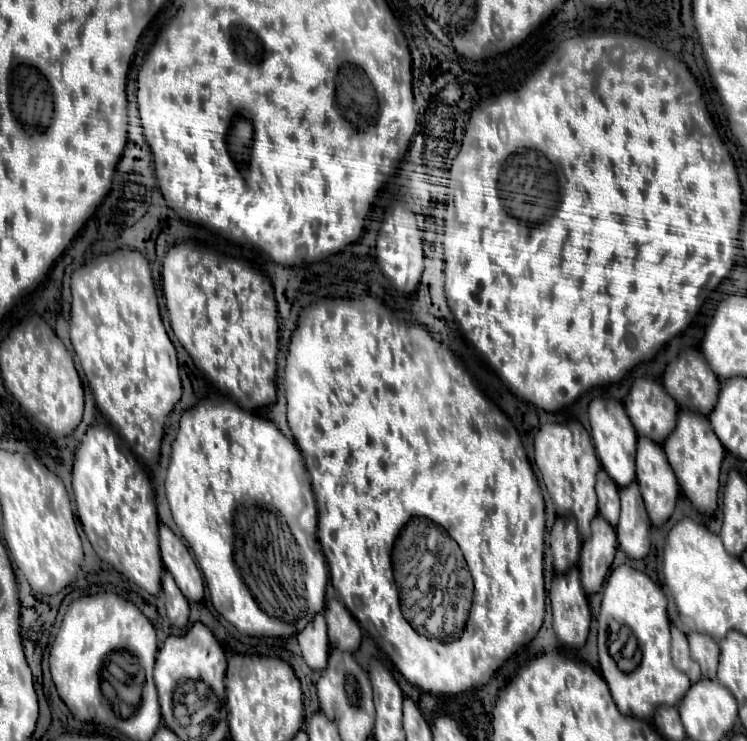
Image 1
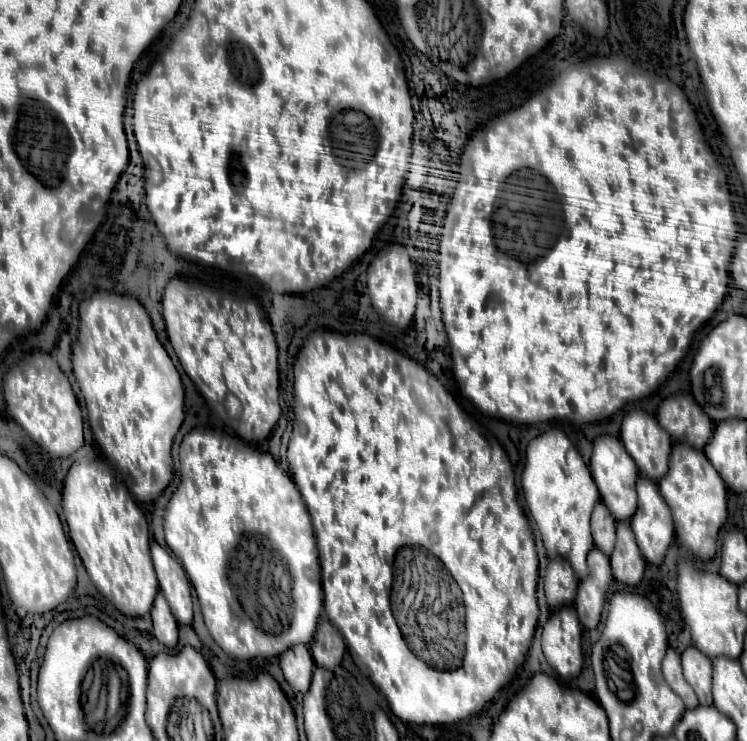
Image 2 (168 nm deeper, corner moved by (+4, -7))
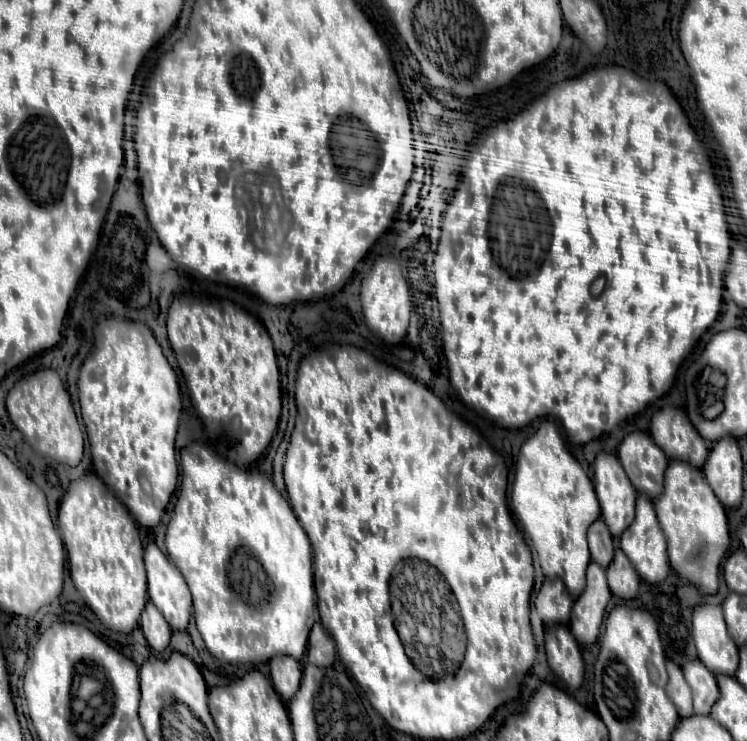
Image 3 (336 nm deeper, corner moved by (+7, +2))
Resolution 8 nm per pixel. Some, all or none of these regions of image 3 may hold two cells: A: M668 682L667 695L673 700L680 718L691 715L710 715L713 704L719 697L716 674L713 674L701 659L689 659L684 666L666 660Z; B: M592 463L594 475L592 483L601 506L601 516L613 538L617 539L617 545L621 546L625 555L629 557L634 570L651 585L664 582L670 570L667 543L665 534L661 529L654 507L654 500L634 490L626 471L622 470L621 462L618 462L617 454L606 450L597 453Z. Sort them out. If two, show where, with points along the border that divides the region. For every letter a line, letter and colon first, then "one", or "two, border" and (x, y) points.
A: two, border (682, 666), (682, 675), (691, 691), (694, 713)
B: two, border (639, 493), (636, 496), (634, 516), (617, 539)

